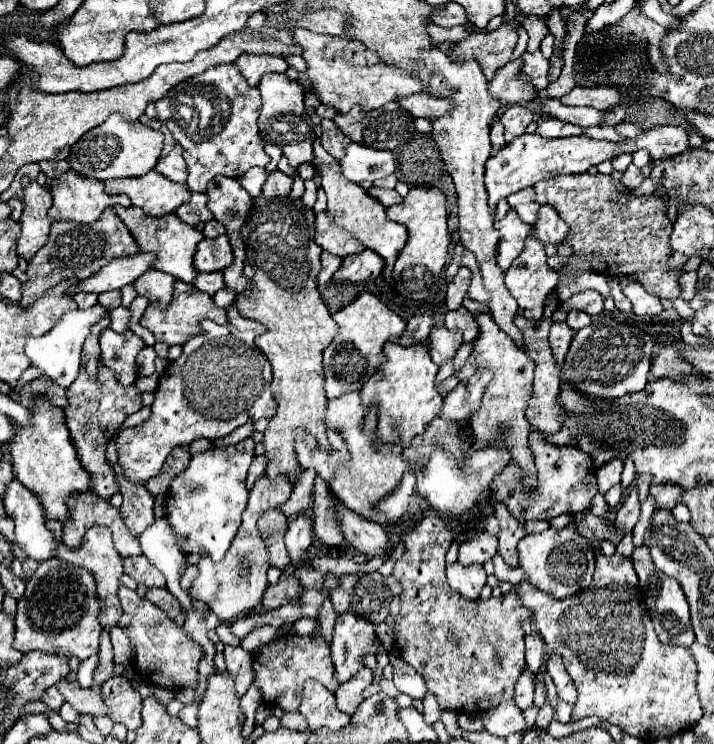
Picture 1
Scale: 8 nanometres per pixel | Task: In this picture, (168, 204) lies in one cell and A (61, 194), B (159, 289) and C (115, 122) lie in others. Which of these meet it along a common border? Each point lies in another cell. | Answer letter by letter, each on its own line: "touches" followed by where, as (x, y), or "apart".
A: touches (116, 194)
B: apart
C: touches (128, 177)

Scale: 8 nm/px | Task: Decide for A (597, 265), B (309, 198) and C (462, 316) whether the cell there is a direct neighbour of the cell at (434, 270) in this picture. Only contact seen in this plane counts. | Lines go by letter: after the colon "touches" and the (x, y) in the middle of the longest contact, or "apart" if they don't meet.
A: apart
B: apart
C: apart

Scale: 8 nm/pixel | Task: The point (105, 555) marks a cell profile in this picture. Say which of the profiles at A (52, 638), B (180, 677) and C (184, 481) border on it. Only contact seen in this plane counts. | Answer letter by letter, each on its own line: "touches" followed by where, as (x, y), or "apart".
A: touches (95, 584)
B: touches (119, 604)
C: apart

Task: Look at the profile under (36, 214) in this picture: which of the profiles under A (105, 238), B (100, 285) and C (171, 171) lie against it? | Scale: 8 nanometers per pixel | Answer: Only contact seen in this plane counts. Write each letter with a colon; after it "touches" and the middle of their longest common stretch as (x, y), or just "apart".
A: touches (45, 243)
B: apart
C: apart

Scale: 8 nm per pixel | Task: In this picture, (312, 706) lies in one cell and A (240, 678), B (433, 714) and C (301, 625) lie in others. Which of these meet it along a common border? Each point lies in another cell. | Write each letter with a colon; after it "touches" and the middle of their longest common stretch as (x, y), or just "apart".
A: apart
B: apart
C: apart

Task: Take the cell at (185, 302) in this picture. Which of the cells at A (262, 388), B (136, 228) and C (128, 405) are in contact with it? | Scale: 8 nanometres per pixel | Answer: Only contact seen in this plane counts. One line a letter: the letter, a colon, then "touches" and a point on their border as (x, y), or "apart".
A: touches (209, 320)
B: touches (184, 281)
C: apart

